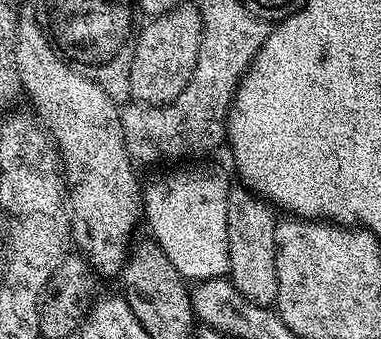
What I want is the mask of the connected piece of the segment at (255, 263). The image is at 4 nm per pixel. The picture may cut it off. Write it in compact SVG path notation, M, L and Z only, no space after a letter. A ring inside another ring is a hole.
M241 185L231 186L228 197L228 278L245 299L261 307L270 307L278 301L276 253L279 243L274 236L275 222L275 208L262 196Z

